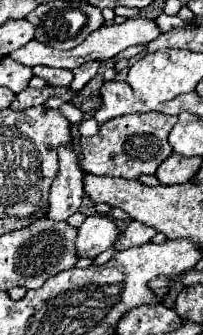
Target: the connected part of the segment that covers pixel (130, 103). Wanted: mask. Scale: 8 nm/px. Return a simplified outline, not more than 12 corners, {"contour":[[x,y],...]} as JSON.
{"contour":[[106,82],[100,88],[98,124],[148,112],[134,102],[126,82]]}

